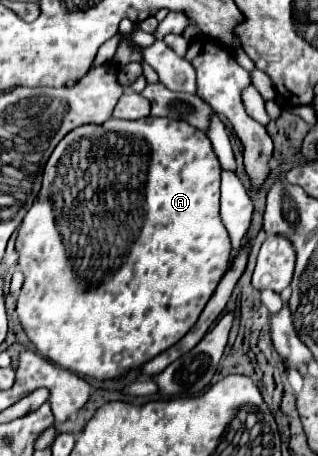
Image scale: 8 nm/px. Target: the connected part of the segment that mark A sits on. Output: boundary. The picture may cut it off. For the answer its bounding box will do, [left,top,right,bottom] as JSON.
[16,116,230,380]

